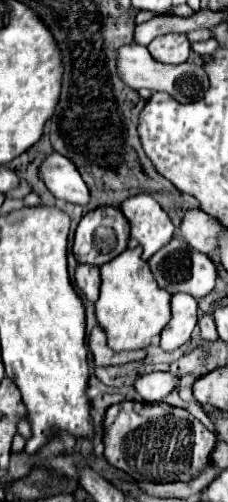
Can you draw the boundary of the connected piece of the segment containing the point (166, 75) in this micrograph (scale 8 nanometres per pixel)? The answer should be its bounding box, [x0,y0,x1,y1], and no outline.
[118,44,210,104]

